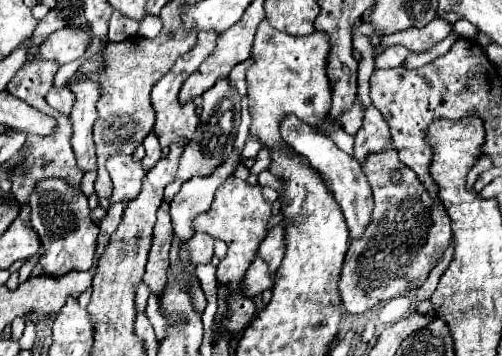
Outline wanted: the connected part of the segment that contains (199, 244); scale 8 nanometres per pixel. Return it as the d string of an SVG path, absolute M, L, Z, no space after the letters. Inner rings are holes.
M196 232L194 238L190 238L190 258L192 264L210 264L214 256L214 238L206 232Z

